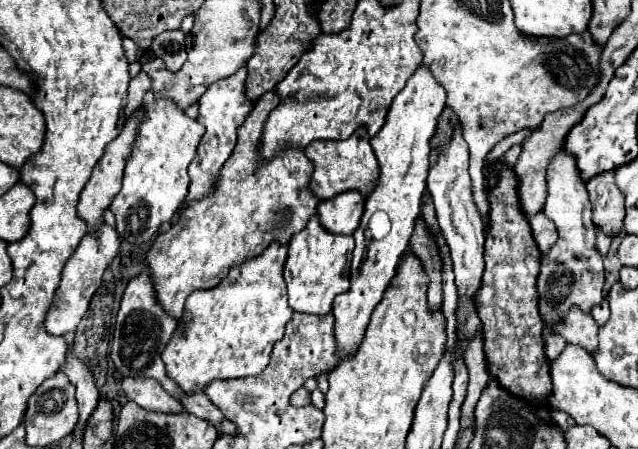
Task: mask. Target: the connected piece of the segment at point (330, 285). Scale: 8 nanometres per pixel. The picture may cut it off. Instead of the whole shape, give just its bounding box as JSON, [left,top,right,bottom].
[285,216,353,314]

